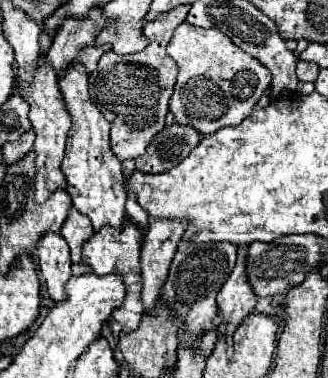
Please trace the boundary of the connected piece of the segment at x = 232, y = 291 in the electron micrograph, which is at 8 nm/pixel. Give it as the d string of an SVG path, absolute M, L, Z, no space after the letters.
M246 245L238 247L238 261L236 267L232 269L228 281L218 293L218 311L222 325L216 329L218 335L226 339L230 345L230 339L236 331L236 327L254 311L256 307L256 295L252 287L248 285L246 271L244 271L244 261L246 261Z

